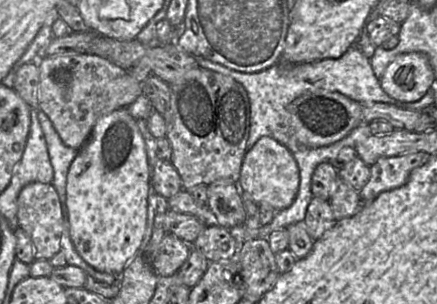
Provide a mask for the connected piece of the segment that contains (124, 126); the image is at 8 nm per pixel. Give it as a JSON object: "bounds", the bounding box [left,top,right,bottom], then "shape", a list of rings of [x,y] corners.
{"bounds":[66,108,148,275],"shape":[[[126,108],[115,110],[103,115],[95,123],[89,139],[79,150],[79,153],[70,165],[66,182],[66,206],[68,210],[69,231],[71,242],[81,258],[94,269],[121,275],[129,261],[140,251],[147,225],[148,209],[148,161],[144,140],[139,132],[137,121],[129,114]]]}

